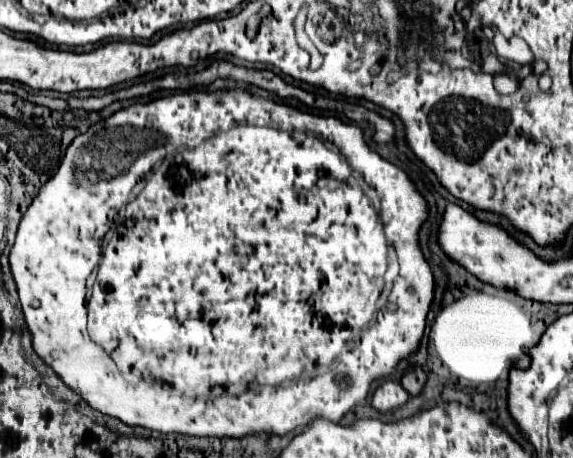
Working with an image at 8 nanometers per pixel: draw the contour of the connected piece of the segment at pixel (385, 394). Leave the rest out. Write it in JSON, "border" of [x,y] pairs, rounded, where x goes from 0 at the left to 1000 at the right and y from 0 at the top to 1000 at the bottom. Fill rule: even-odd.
{"border":[[[674,830],[674,834],[667,834],[667,838],[653,852],[653,860],[649,860],[649,886],[653,886],[656,895],[663,895],[663,900],[677,900],[681,891],[705,882],[705,878],[712,873],[712,865],[716,865],[716,860],[702,847],[698,834],[691,834],[691,830]]]}

